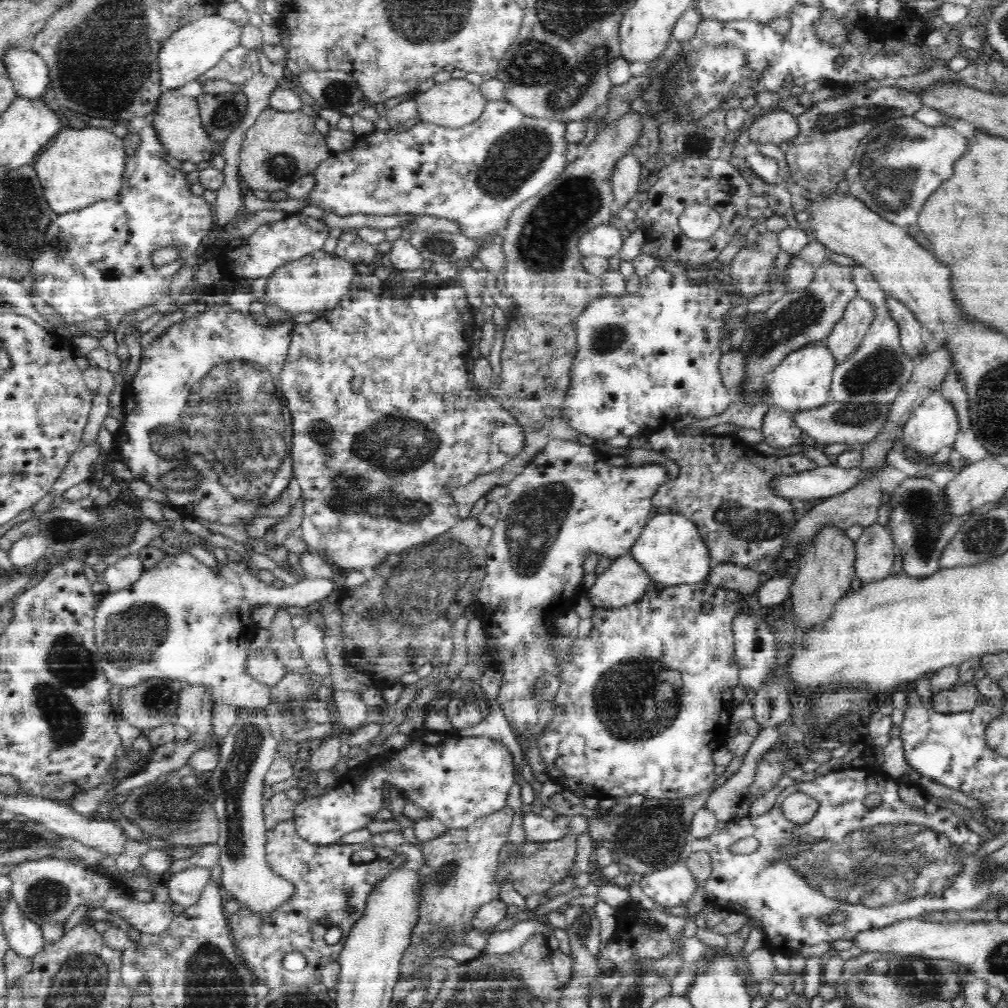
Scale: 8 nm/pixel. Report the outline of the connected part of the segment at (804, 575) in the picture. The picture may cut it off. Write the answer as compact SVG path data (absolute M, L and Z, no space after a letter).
M819 528L810 540L808 552L800 560L798 576L792 582L792 613L794 613L795 628L816 625L817 622L826 622L838 600L848 592L852 578L855 575L854 542L840 532L840 528Z

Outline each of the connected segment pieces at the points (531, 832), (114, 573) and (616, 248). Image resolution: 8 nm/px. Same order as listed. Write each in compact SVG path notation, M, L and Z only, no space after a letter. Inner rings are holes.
M523 813L522 828L530 845L550 842L562 838L571 832L568 828L570 816L559 816L557 821L548 821L541 814Z
M128 555L118 560L113 560L103 567L105 582L108 584L107 592L114 592L128 588L134 584L145 571L143 559L135 555Z
M602 223L584 234L578 242L580 252L585 256L616 256L624 246L620 231L611 224Z

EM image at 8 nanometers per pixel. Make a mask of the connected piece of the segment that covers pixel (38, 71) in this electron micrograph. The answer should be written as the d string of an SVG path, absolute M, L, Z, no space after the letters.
M10 45L2 63L12 79L18 97L40 101L50 84L49 69L40 55L30 48Z

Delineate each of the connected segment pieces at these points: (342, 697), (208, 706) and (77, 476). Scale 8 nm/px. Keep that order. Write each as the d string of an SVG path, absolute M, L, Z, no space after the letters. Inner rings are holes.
M336 689L332 692L334 710L338 711L339 722L344 732L353 732L366 724L369 707L355 691Z
M185 684L180 690L176 723L187 728L191 734L188 742L195 742L199 746L207 746L208 736L212 734L211 714L214 702L211 692L198 684Z
M81 441L80 446L72 452L64 473L61 474L60 479L52 486L49 492L54 497L64 496L71 487L82 482L91 481L90 466L93 466L96 461L101 461L103 456L104 454L102 454L101 448L96 442L92 445L84 446Z

